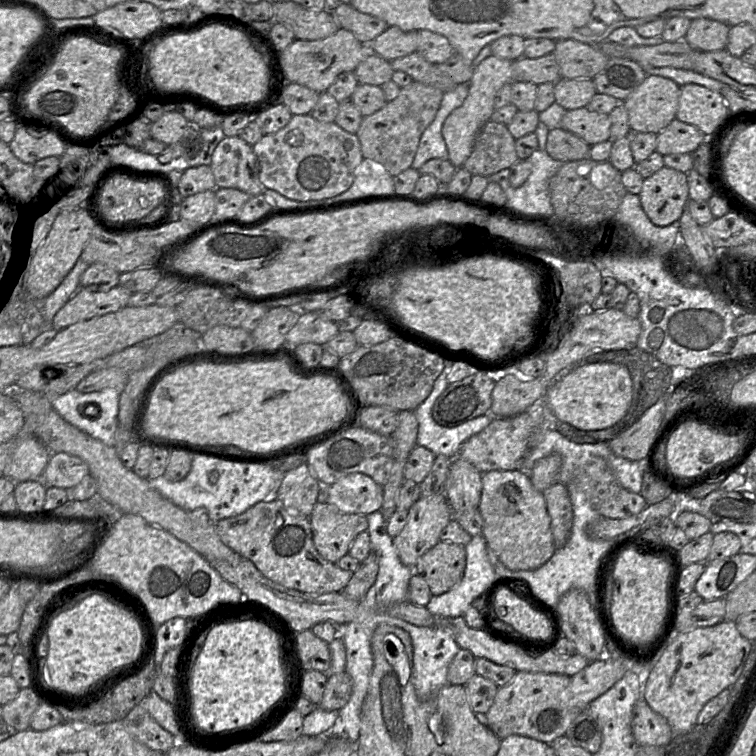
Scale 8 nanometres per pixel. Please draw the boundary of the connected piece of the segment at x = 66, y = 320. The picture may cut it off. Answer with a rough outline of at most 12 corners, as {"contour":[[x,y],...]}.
{"contour":[[80,287],[55,315],[53,329],[127,307],[132,294]]}

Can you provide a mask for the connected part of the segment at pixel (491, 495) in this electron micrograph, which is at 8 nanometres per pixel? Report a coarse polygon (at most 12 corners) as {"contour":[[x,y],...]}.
{"contour":[[525,470],[482,473],[482,535],[513,571],[556,546]]}

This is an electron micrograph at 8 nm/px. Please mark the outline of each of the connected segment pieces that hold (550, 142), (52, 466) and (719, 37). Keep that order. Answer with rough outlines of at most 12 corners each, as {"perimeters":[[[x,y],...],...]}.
{"perimeters":[[[550,129],[545,151],[555,160],[588,157],[590,146],[563,129]],[[51,453],[42,473],[46,487],[71,490],[87,475],[81,458]],[[691,20],[683,41],[694,50],[723,50],[730,27]]]}

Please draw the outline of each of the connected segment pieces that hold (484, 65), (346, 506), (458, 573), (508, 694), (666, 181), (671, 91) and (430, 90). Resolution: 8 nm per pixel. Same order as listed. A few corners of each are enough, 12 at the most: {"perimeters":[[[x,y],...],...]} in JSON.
{"perimeters":[[[494,55],[475,69],[463,104],[442,126],[448,160],[461,168],[513,81],[513,62]],[[363,473],[324,487],[345,514],[382,508],[383,487]],[[440,541],[414,573],[433,596],[460,583],[465,546]],[[516,672],[486,714],[500,739],[551,744],[578,714],[570,678]],[[663,166],[638,195],[651,222],[679,221],[690,200],[687,173]],[[647,74],[620,104],[632,132],[662,131],[676,118],[680,86]],[[413,82],[356,133],[391,176],[411,167],[444,93]]]}

